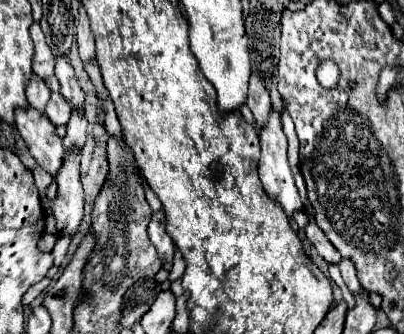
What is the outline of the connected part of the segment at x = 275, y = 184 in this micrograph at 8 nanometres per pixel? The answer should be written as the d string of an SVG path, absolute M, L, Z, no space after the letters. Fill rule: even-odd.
M270 111L270 119L266 127L258 129L260 139L260 159L258 159L258 175L270 197L274 197L288 217L296 209L304 209L288 159L286 159L286 135L280 127L280 113Z

